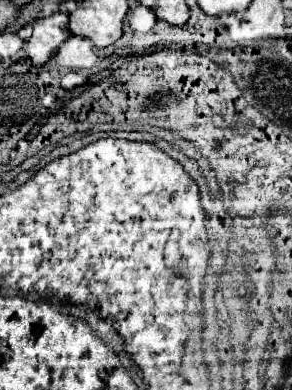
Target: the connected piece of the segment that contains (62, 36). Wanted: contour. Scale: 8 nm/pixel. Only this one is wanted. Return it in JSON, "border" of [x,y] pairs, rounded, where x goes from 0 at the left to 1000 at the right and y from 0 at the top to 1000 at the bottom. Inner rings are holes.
{"border":[[[185,33],[164,49],[130,49],[116,59],[116,85],[89,110],[89,136],[123,172],[151,172],[233,95],[233,38]]]}

